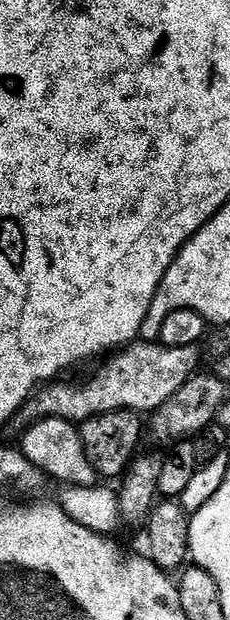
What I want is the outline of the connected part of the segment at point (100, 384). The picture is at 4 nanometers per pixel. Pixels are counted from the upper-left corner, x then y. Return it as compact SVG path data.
M142 342L129 344L119 352L113 353L107 359L109 362L93 378L88 378L85 382L56 380L51 384L41 385L33 393L32 397L24 403L22 414L28 417L27 421L29 423L37 422L41 418L64 418L70 423L79 424L99 414L109 414L119 410L130 410L133 412L141 412L140 410L155 412L159 410L162 404L166 404L166 400L170 400L170 396L174 396L174 392L178 392L178 388L182 388L182 384L186 384L188 378L197 373L198 350L196 346L166 346L163 344L151 346L148 342Z

